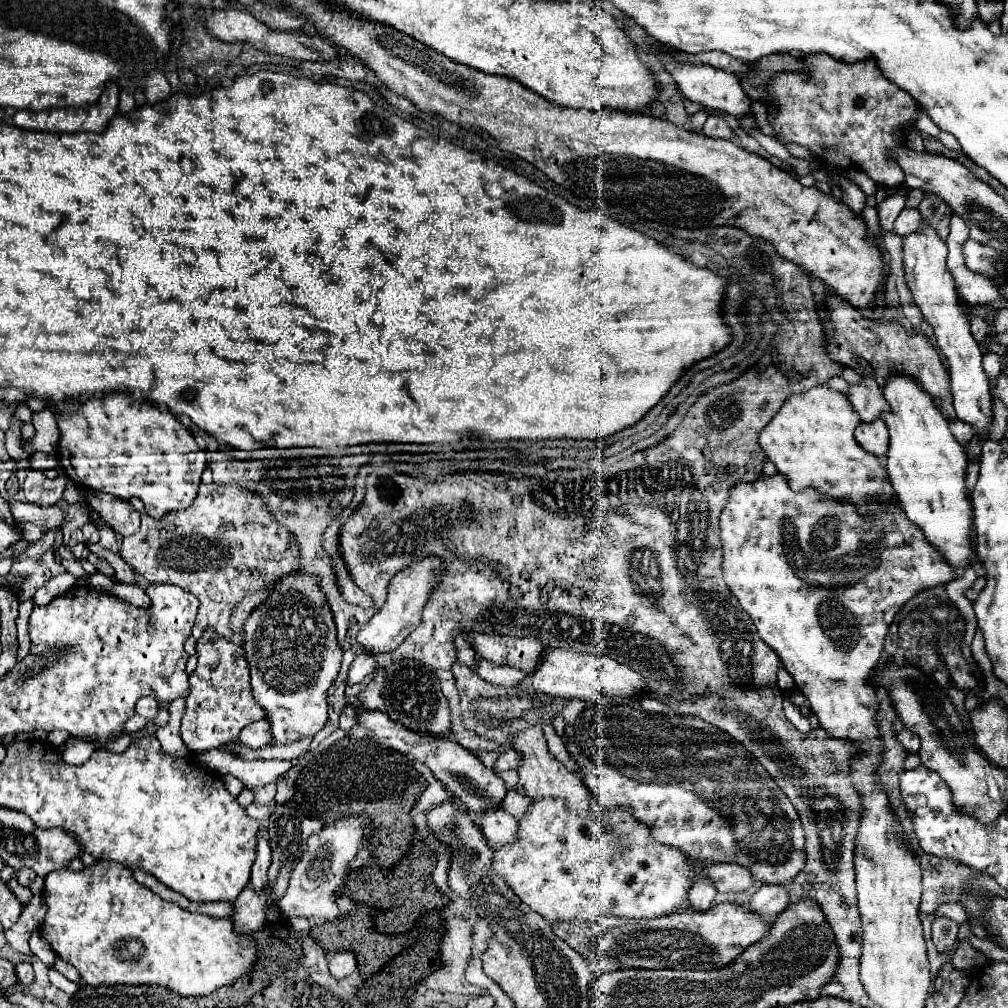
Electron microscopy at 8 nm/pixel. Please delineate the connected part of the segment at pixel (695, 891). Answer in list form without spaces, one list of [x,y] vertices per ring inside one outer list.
[[[699,878],[693,884],[693,888],[689,890],[691,908],[695,908],[695,910],[707,910],[713,904],[715,894],[717,894],[717,890],[715,890],[713,882],[709,878]]]

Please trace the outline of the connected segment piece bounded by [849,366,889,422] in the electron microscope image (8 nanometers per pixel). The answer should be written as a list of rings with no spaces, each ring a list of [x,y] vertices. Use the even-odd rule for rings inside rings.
[[[865,366],[865,376],[861,376],[861,384],[851,386],[849,390],[849,402],[853,410],[859,414],[861,422],[873,422],[881,418],[883,412],[887,412],[887,400],[883,398],[881,388],[877,386],[873,372],[869,366]]]

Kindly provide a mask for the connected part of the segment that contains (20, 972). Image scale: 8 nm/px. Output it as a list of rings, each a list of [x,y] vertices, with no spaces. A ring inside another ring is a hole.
[[[21,962],[17,964],[17,978],[19,978],[19,984],[27,986],[33,982],[33,966],[29,962]]]

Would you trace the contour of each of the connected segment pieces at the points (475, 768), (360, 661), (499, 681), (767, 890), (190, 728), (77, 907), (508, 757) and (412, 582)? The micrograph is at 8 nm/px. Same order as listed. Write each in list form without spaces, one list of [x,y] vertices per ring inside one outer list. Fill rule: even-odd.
[[[359,710],[359,712],[361,712],[359,724],[363,728],[371,730],[373,736],[377,740],[381,740],[381,744],[395,748],[403,754],[407,752],[411,756],[417,756],[417,760],[421,760],[421,762],[429,762],[429,768],[439,778],[439,782],[461,800],[461,804],[467,812],[483,814],[483,812],[499,808],[503,804],[503,798],[507,794],[507,786],[503,784],[499,774],[485,768],[483,762],[475,754],[471,754],[469,750],[465,750],[457,742],[451,742],[447,736],[431,736],[425,732],[413,732],[413,730],[405,728],[403,724],[387,718],[387,714],[383,714],[383,712],[367,712],[367,710]]]
[[[361,652],[361,654],[355,658],[355,662],[349,666],[347,686],[361,684],[361,682],[363,682],[363,678],[375,670],[375,662],[377,662],[377,658],[367,658],[367,654],[363,654],[363,652]]]
[[[485,658],[479,660],[477,664],[477,674],[489,682],[489,684],[495,684],[495,686],[505,686],[505,688],[515,688],[521,684],[521,680],[525,678],[525,674],[521,670],[515,670],[515,668],[505,668],[505,666],[495,666],[495,664],[489,664]]]
[[[765,884],[751,898],[751,910],[771,918],[777,918],[789,904],[791,896],[781,884]]]
[[[207,630],[205,636],[197,640],[197,656],[199,656],[199,664],[195,672],[189,676],[191,694],[187,696],[187,708],[185,708],[185,716],[181,722],[181,738],[191,752],[205,752],[211,748],[221,748],[229,740],[235,740],[247,724],[265,718],[265,710],[255,702],[251,694],[249,668],[247,668],[247,662],[243,660],[241,646],[231,644],[227,640],[219,640],[211,630]]]
[[[101,860],[83,872],[55,870],[45,878],[43,896],[47,902],[47,916],[41,926],[41,936],[45,940],[49,938],[57,956],[73,964],[89,986],[155,984],[181,996],[207,996],[249,974],[257,962],[255,940],[249,934],[237,934],[231,918],[187,912],[137,884],[131,870],[117,862]]]
[[[513,748],[501,752],[499,758],[497,758],[497,762],[495,762],[495,772],[519,770],[519,766],[521,766],[521,758],[519,758],[519,756],[521,756],[521,754],[519,754],[517,750],[513,750]]]
[[[423,558],[423,560],[415,562],[415,566],[409,566],[407,570],[401,570],[399,574],[395,574],[395,578],[391,582],[387,606],[383,606],[357,634],[357,642],[363,646],[365,652],[369,652],[373,656],[391,652],[417,628],[417,624],[421,622],[423,606],[425,606],[433,586],[437,586],[441,572],[443,572],[441,560]]]

